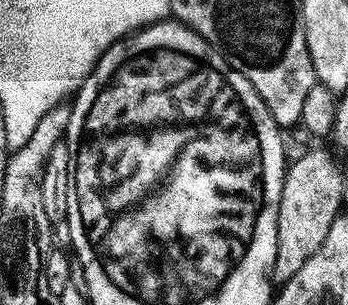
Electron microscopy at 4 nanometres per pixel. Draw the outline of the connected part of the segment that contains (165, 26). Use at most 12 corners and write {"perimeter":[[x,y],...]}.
{"perimeter":[[151,23],[101,54],[71,99],[63,141],[77,141],[95,87],[131,53],[173,47],[205,57],[221,73],[225,60],[184,23]]}

